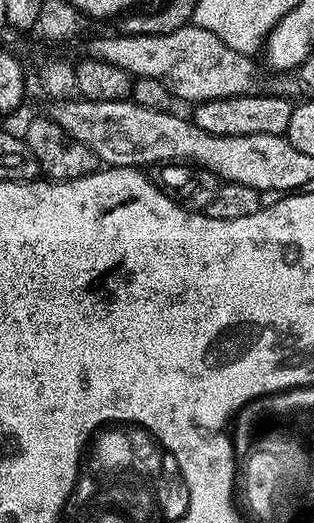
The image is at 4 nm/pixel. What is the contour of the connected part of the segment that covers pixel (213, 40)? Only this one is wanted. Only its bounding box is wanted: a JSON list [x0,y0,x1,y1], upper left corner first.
[87,24,257,104]

